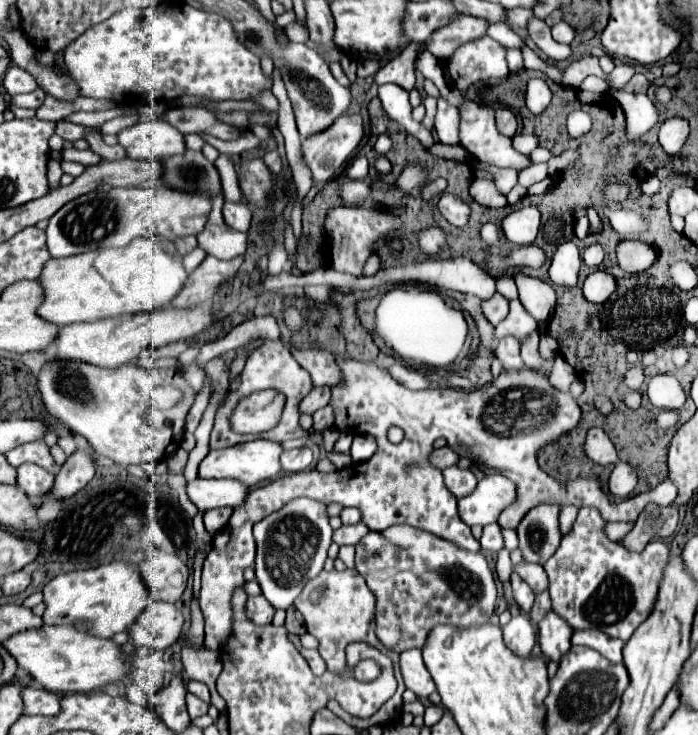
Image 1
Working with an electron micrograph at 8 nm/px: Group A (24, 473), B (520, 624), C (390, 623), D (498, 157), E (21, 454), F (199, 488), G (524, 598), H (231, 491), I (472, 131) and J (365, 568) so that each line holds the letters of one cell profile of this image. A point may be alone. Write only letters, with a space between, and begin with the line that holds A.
A
B
C J
D I
E
F H
G

